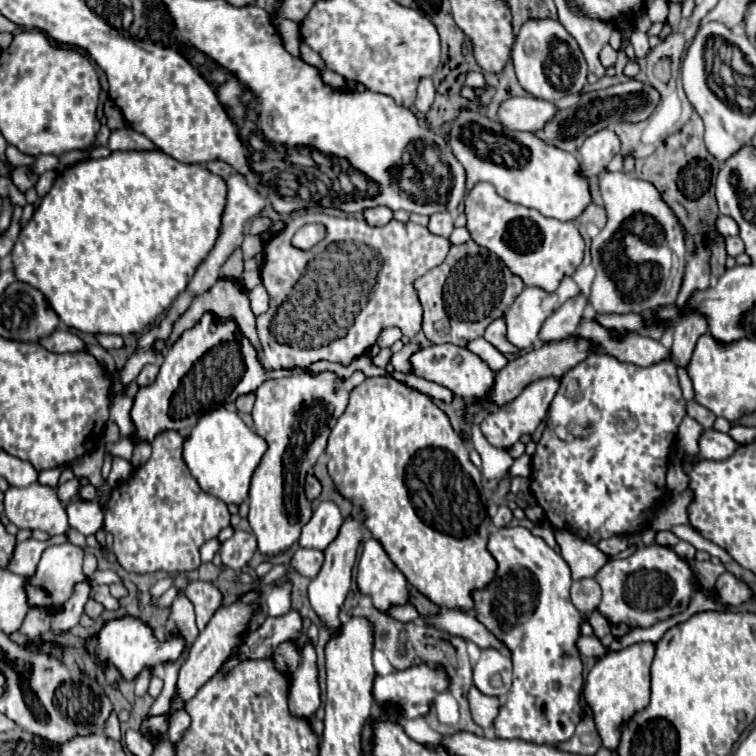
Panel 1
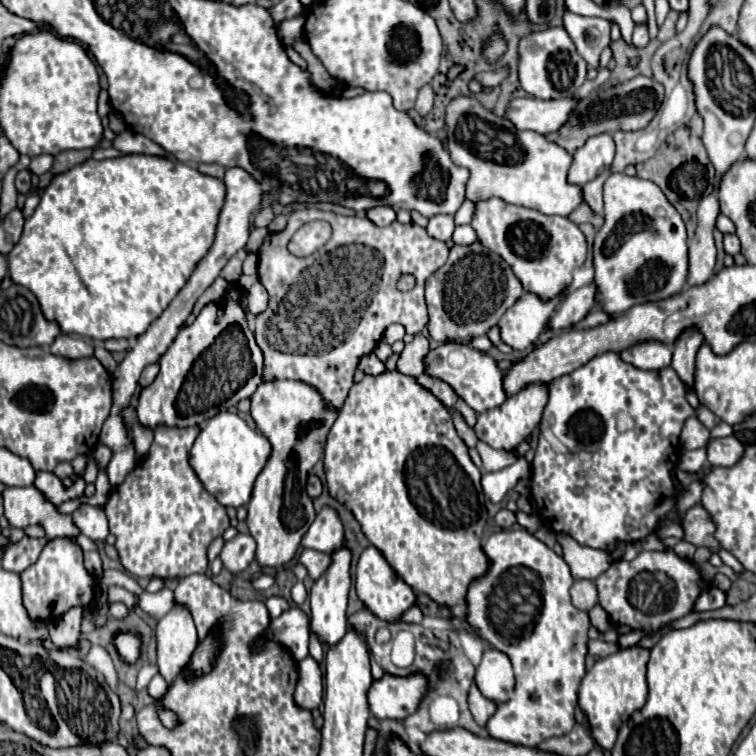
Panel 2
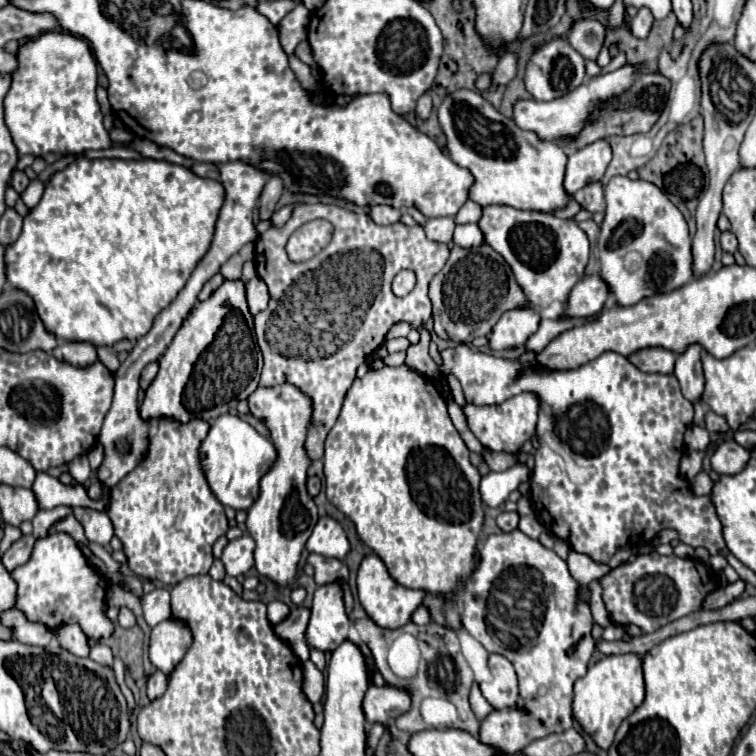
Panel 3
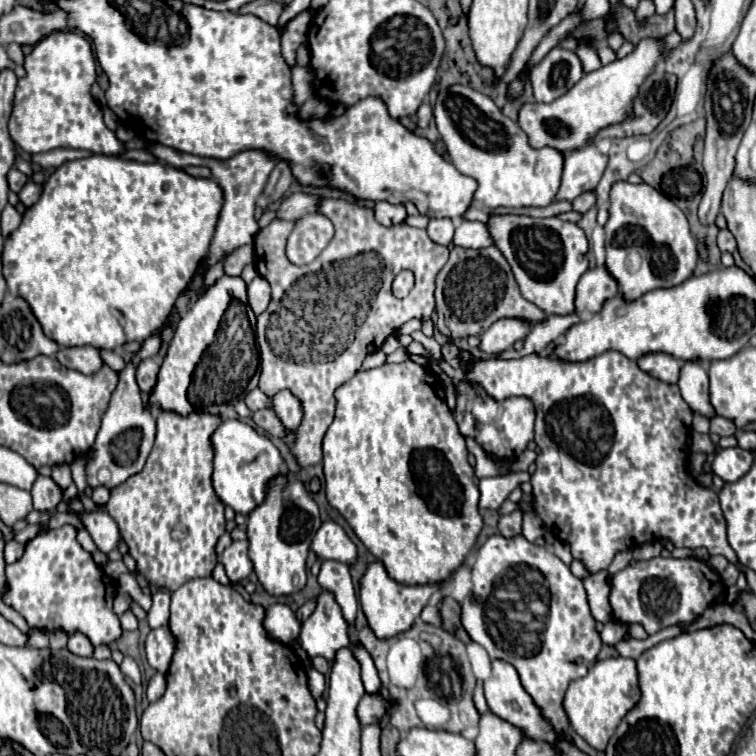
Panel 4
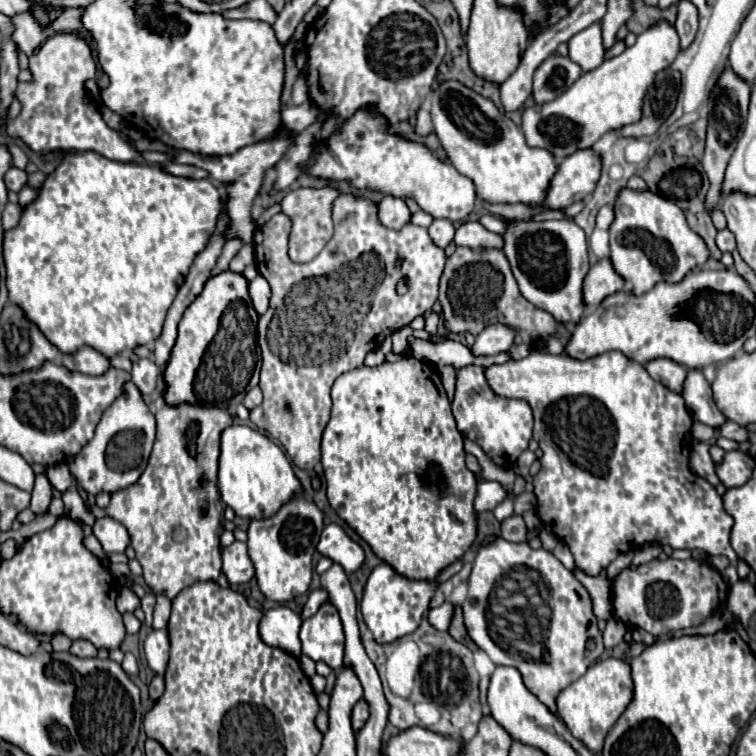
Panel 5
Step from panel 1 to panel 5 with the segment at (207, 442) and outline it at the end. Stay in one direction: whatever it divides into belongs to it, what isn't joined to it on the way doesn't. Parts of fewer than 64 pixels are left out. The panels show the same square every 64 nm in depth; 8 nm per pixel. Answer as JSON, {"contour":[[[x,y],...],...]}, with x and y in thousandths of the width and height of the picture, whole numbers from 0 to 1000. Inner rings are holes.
{"contour":[[[310,561],[294,571],[288,643],[294,661],[312,677],[312,683],[328,688],[362,683],[399,648],[399,640],[392,632],[376,598],[354,577],[323,561]]]}

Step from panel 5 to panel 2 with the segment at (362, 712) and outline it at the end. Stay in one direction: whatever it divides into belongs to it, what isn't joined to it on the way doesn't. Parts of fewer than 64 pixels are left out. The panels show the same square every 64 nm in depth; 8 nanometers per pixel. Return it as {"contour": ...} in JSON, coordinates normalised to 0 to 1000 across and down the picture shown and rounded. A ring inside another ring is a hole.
{"contour":[[[511,892],[505,899],[497,899],[487,913],[487,934],[492,947],[497,952],[534,952],[553,937],[556,926],[563,918],[563,907],[566,897],[558,892],[540,897]]]}

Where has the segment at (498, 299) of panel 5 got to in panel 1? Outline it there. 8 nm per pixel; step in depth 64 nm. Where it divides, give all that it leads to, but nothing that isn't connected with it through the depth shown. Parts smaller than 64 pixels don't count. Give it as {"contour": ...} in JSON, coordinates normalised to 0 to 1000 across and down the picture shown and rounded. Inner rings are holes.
{"contour":[[[627,317],[608,325],[595,325],[595,336],[587,349],[569,357],[563,365],[548,370],[558,407],[561,429],[558,437],[574,455],[603,455],[616,458],[622,450],[635,447],[646,429],[667,418],[669,407],[677,405],[683,392],[690,386],[693,373],[672,357],[672,352],[643,328],[635,328]],[[593,370],[593,399],[587,381]]]}

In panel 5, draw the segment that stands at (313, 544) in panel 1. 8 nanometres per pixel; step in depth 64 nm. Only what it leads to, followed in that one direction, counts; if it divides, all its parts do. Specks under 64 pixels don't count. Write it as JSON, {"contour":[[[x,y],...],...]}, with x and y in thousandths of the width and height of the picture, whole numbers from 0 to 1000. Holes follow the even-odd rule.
{"contour":[[[437,693],[429,698],[421,717],[421,730],[450,746],[458,759],[471,757],[481,746],[479,722],[460,712],[460,706],[447,693]]]}

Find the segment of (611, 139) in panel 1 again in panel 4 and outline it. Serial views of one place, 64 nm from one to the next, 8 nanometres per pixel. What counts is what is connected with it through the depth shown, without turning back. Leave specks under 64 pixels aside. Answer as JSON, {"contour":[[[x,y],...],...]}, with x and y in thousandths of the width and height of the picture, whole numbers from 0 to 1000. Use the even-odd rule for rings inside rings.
{"contour":[[[778,190],[772,196],[749,204],[735,265],[757,267],[762,259],[786,251],[799,230],[802,217],[804,206],[799,206],[786,190]]]}

